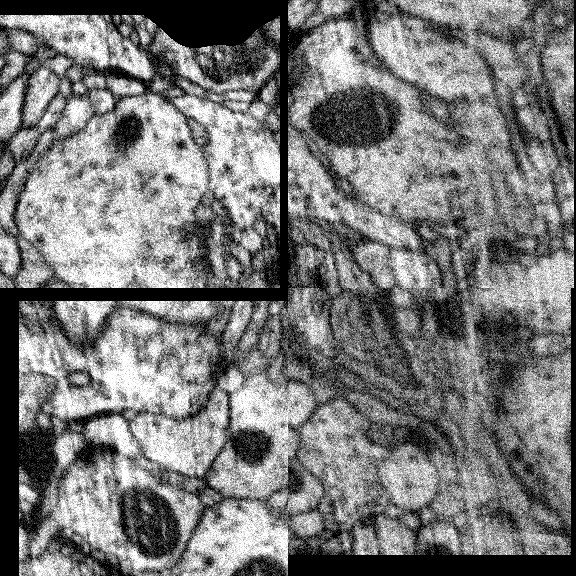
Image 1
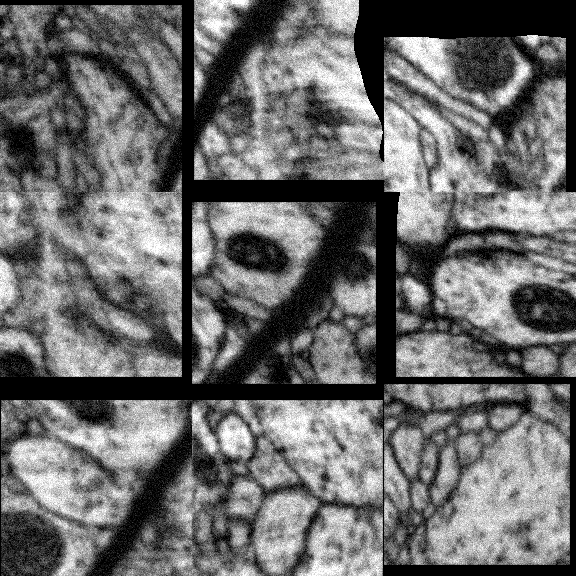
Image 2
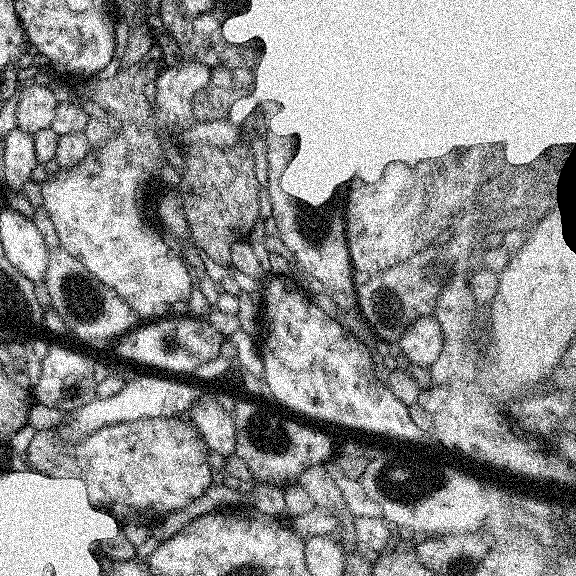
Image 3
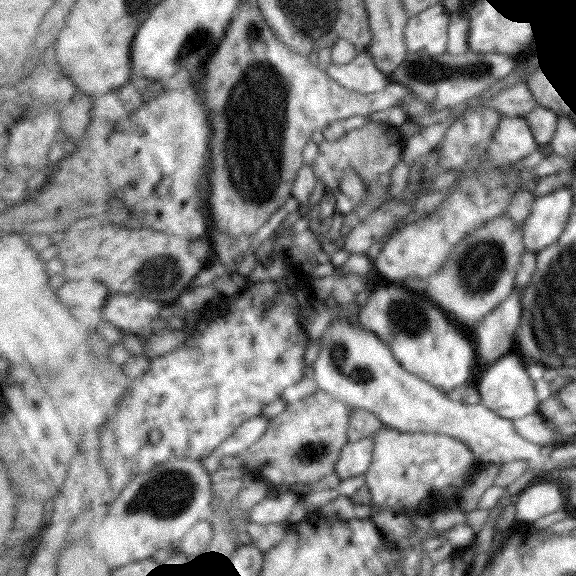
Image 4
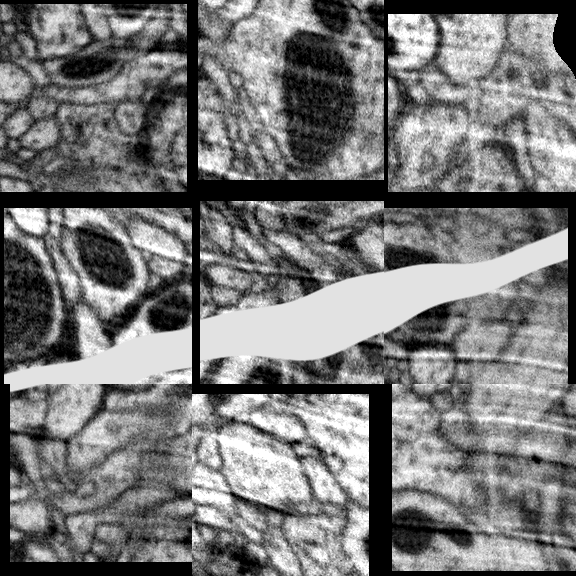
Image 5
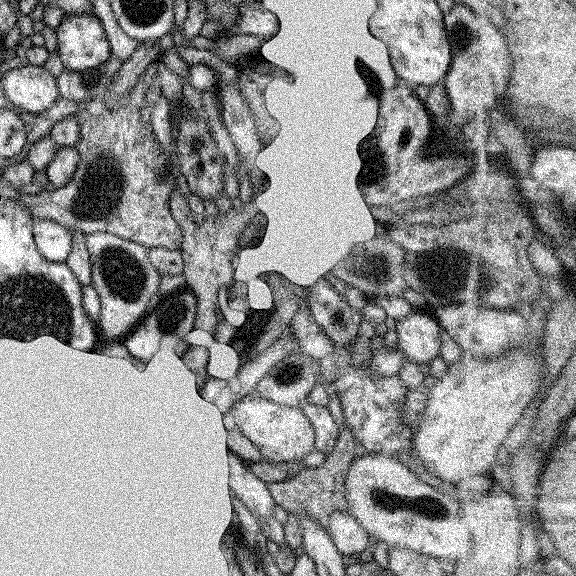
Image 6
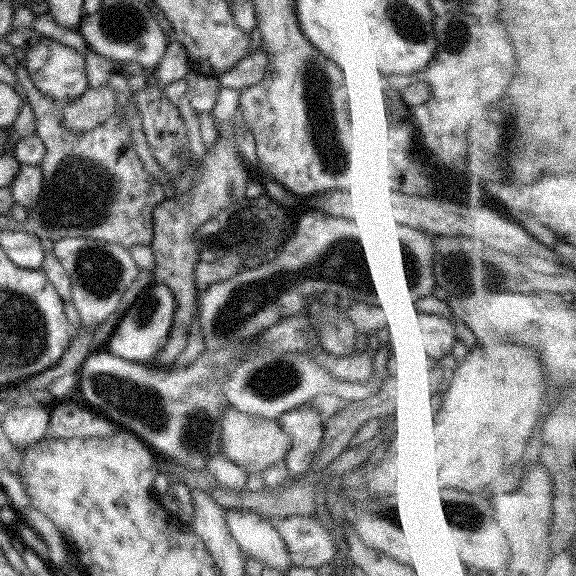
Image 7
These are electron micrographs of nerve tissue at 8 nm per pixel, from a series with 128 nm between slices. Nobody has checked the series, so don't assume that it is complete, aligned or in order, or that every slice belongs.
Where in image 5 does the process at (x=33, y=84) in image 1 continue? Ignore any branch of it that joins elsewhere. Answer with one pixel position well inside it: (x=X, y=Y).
(x=10, y=84)

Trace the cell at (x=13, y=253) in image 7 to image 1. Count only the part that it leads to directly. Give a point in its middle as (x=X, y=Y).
(x=3, y=250)

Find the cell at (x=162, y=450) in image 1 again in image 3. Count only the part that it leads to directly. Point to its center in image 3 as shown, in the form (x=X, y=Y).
(x=218, y=430)

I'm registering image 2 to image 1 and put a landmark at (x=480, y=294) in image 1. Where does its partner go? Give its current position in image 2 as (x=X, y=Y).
(x=259, y=92)

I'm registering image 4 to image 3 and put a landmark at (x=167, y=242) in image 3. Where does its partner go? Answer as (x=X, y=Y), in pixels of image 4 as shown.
(x=404, y=214)

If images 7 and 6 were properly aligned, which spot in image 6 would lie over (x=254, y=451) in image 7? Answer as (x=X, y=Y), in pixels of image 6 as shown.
(x=288, y=439)

